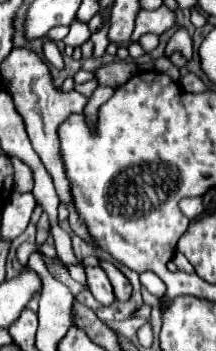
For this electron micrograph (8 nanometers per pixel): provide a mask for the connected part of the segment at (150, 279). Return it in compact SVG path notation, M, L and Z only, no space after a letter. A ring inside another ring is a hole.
M146 271L141 274L141 284L143 284L153 296L157 296L157 298L161 298L165 294L165 284L151 271Z

